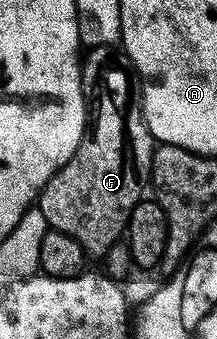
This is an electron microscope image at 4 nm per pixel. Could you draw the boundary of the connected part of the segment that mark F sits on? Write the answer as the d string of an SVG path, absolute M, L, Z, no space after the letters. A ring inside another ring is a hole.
M111 46L92 47L84 55L81 64L81 86L85 89L87 103L86 132L71 160L60 166L49 183L41 189L39 209L50 230L58 230L74 238L84 248L86 255L104 256L126 233L132 209L142 202L153 169L155 140L149 135L145 117L141 114L134 71L120 49Z

